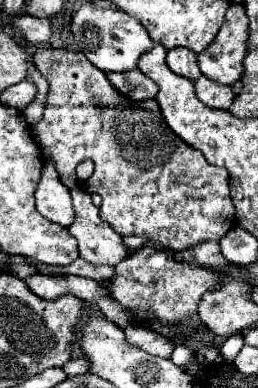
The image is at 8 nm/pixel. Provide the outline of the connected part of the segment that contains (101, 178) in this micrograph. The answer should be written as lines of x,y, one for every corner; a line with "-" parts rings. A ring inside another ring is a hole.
38,46
34,50
34,62
48,80
50,92
42,120
32,126
32,136
42,154
50,158
52,164
56,164
60,180
66,186
76,182
78,162
90,158
96,164
96,170
88,178
86,188
102,196
100,216
114,228
114,232
120,236
142,236
160,244
162,248
178,252
202,240
220,240
234,226
234,204
230,198
226,168
208,164
202,152
190,148
186,142
182,142
180,136
174,136
174,132
170,132
162,120
156,100
132,102
124,98
110,84
108,76
98,70
82,52

